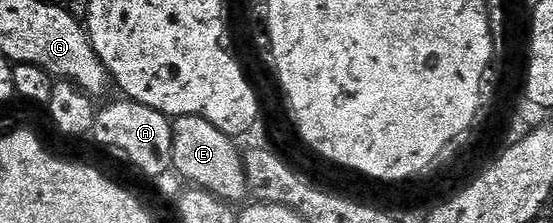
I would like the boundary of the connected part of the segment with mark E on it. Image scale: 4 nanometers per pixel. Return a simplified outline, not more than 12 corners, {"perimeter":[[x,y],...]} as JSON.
{"perimeter":[[204,117],[173,121],[173,169],[222,201],[248,196],[244,154]]}

